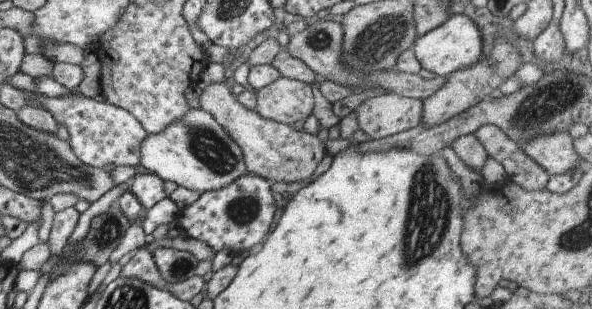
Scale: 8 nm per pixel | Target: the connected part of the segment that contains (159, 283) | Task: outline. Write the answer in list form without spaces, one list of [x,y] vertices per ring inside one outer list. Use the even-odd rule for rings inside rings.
[[[144,247],[136,250],[130,260],[121,267],[119,275],[139,279],[148,283],[148,285],[153,285],[163,290],[167,290],[170,287],[170,284],[164,282],[160,277],[153,257]]]

